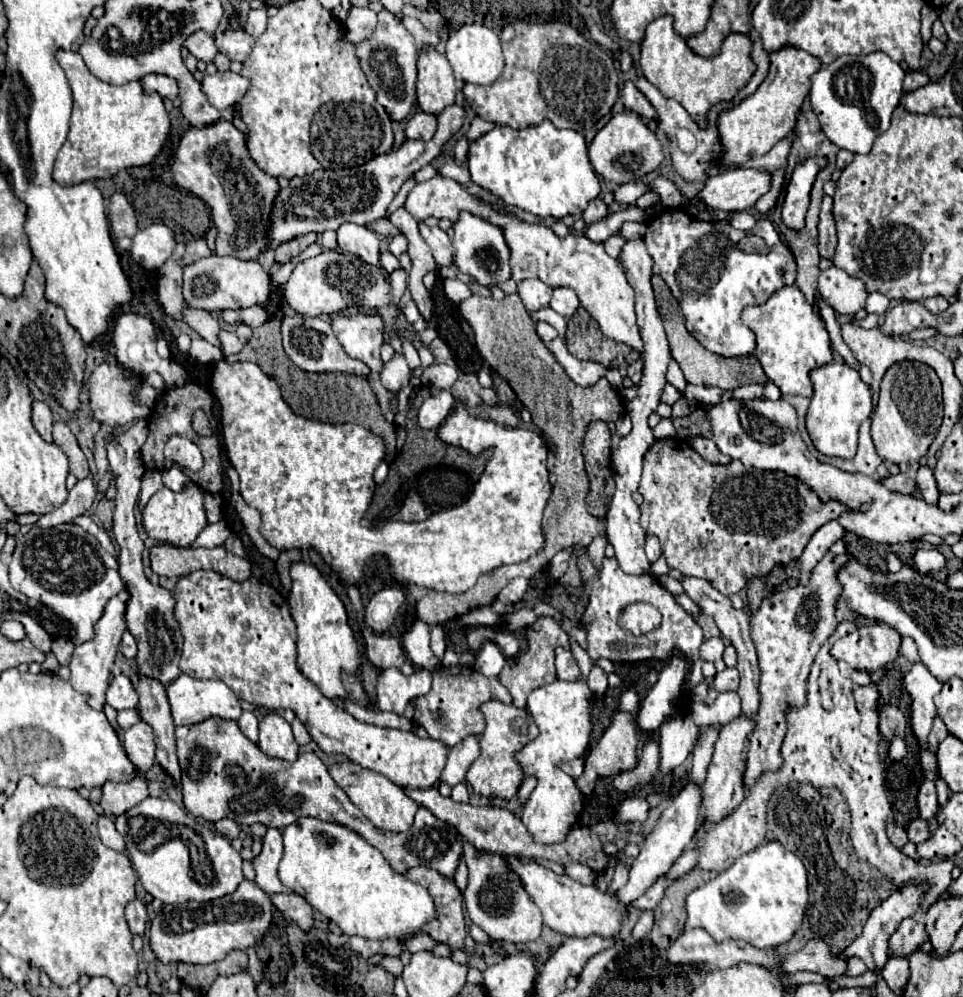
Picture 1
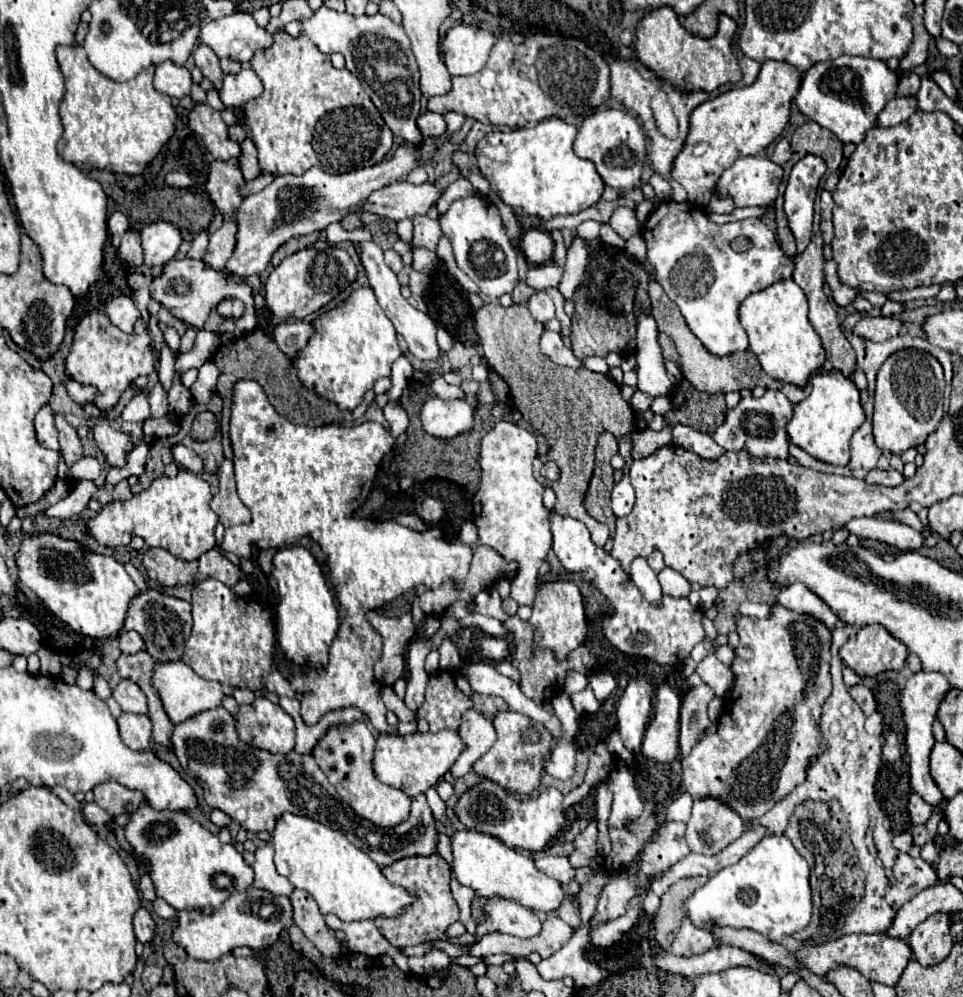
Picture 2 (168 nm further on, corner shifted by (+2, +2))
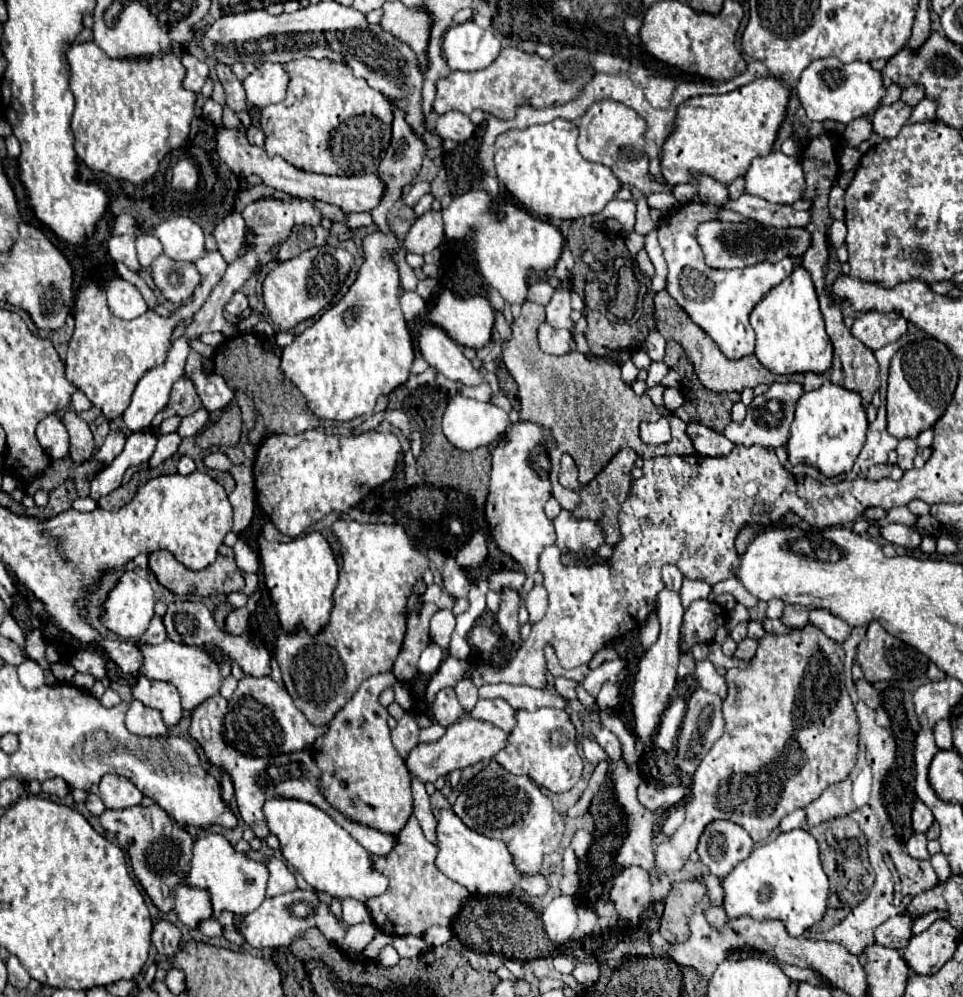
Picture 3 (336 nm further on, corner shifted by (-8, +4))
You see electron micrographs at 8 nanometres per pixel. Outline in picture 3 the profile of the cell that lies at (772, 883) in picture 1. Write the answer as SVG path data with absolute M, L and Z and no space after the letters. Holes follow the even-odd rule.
M792 829L788 833L778 833L770 843L758 845L748 859L740 861L724 879L724 901L722 907L728 915L728 919L740 919L740 917L752 917L756 921L760 919L780 919L786 927L786 931L792 937L800 937L806 929L810 929L814 923L818 923L826 913L826 901L828 901L828 877L822 869L820 857L818 857L818 843L816 839L804 831L804 829Z

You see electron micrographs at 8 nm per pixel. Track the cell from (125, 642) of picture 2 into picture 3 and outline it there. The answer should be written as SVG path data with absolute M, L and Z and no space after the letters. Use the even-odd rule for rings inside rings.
M154 617L148 631L138 639L138 643L152 643L152 645L158 645L158 643L164 643L166 641L166 629L164 629L164 623L162 623L162 617Z

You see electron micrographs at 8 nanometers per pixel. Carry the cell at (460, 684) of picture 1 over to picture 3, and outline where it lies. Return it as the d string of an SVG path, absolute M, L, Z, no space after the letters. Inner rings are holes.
M452 687L442 689L436 699L434 699L434 717L442 727L448 727L452 723L456 723L456 719L460 719L464 715L462 705L458 703L456 691Z

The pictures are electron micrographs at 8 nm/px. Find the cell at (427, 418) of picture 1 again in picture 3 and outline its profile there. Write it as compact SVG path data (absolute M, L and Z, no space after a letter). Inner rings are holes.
M458 393L448 401L448 407L446 407L444 417L442 417L444 435L448 437L448 441L452 445L456 445L462 451L472 451L476 447L490 445L492 441L498 441L504 435L508 423L510 423L508 413L504 413L500 407L494 407L490 403L480 403L476 399L462 397Z

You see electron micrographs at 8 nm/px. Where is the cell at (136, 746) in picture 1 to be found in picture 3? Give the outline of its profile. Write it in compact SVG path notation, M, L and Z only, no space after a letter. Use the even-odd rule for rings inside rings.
M132 701L126 713L126 727L128 731L142 735L142 737L160 737L168 735L168 727L162 721L160 711L144 707L140 701Z

